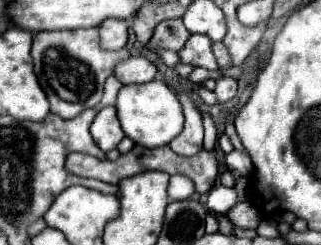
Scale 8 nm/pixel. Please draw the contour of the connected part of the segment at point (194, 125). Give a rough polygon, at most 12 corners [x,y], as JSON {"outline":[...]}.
{"outline":[[185,94],[185,128],[169,144],[179,156],[193,156],[203,148],[203,118]]}

